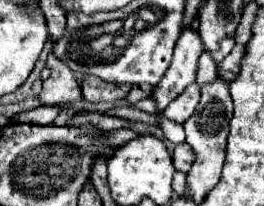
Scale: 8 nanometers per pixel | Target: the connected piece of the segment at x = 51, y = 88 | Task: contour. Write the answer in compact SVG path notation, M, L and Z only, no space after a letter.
M53 50L50 51L45 65L51 69L51 75L47 81L43 81L41 89L41 103L45 105L59 105L59 103L71 103L81 99L81 87L77 83L75 73L61 61L55 59Z

